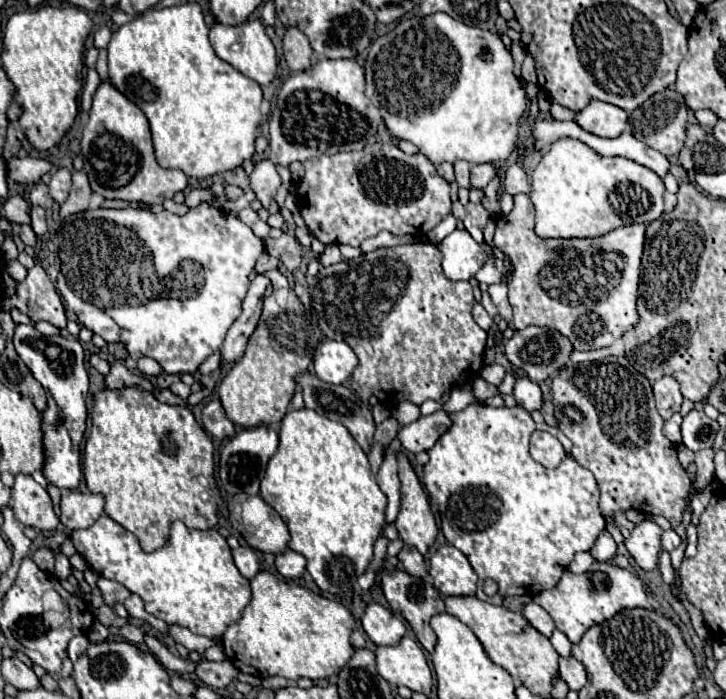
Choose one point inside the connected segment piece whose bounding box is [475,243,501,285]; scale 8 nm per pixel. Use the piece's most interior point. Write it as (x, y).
(487, 275)

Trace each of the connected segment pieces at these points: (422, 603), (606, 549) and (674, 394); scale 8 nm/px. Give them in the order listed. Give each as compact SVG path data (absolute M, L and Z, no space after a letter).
M393 569L393 571L389 571L389 573L387 573L387 571L381 573L381 589L383 589L383 595L385 595L387 603L389 603L389 601L395 601L395 607L399 607L401 615L403 615L403 617L407 619L407 623L411 625L411 629L413 629L413 633L417 635L419 643L421 643L429 653L433 653L433 647L435 647L435 643L437 643L437 637L435 637L435 633L433 633L429 621L431 621L433 615L445 611L445 603L443 603L441 595L435 591L435 587L429 585L429 583L425 583L425 581L419 579L419 577L413 577L413 575L409 575L409 573L401 571L401 569Z
M603 531L589 553L593 555L595 561L609 561L615 557L615 551L617 551L617 545L615 545L613 537L609 535L609 531Z
M667 375L653 383L653 395L655 395L657 411L663 419L669 419L673 413L677 413L681 407L681 401L683 401L681 391L679 391L679 383Z

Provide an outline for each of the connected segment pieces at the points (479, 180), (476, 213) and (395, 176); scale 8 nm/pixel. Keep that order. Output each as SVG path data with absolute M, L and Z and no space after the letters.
M483 163L483 165L473 165L471 167L471 187L483 189L487 187L487 183L495 177L495 167L491 163Z
M467 203L467 217L463 219L463 223L465 223L465 229L471 233L471 237L477 241L477 243L483 243L483 229L485 229L485 225L487 225L487 221L489 221L489 211L479 203L479 205L475 205L475 203Z
M369 143L363 151L319 155L303 163L305 177L297 187L297 203L301 217L315 239L325 245L345 243L359 247L365 239L375 237L379 231L389 231L393 235L415 235L425 237L433 227L437 227L451 213L449 183L437 175L435 165L421 153L407 155L397 149L395 143Z

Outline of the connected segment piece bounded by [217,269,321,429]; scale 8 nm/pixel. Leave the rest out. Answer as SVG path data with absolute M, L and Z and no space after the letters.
M277 269L269 271L273 291L265 297L263 315L249 337L245 355L235 363L219 383L219 399L227 417L245 429L257 425L277 425L287 413L289 401L297 389L295 377L309 371L321 333L317 323L307 317L303 303Z

